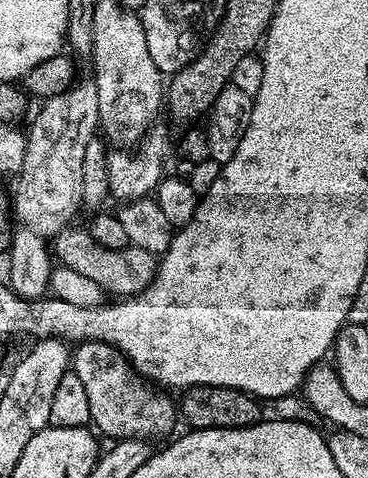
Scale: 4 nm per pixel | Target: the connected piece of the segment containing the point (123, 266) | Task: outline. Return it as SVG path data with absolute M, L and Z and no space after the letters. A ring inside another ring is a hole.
M68 226L56 233L53 238L53 254L58 263L64 268L77 271L85 278L92 279L108 295L115 294L117 298L136 296L144 292L152 282L158 268L158 259L154 253L142 250L141 247L127 245L121 250L110 250L101 246L92 238L88 229Z

